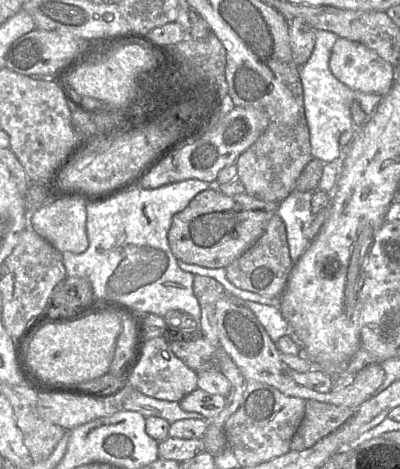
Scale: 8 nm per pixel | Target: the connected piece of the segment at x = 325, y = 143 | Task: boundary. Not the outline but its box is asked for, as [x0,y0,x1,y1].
[299,30,382,196]

